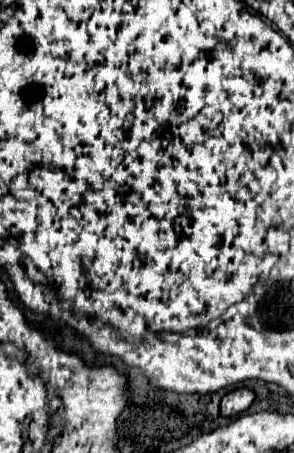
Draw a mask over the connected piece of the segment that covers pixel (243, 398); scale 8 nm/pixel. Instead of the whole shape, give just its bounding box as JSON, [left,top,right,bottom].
[220,389,254,417]

